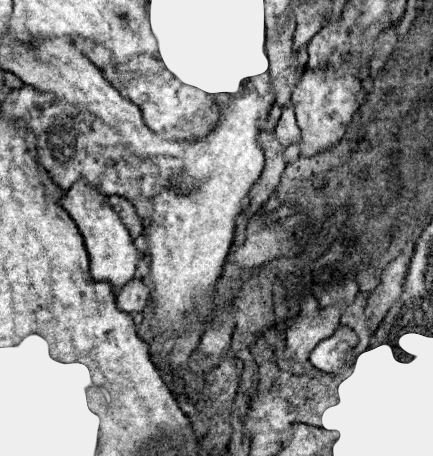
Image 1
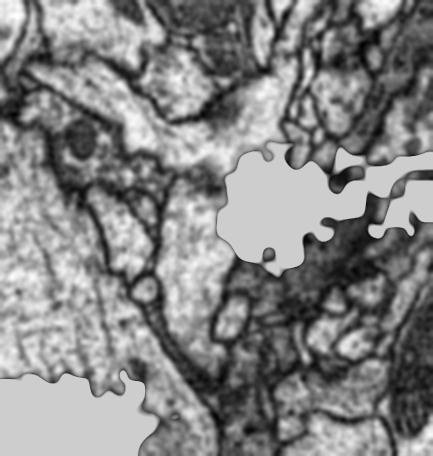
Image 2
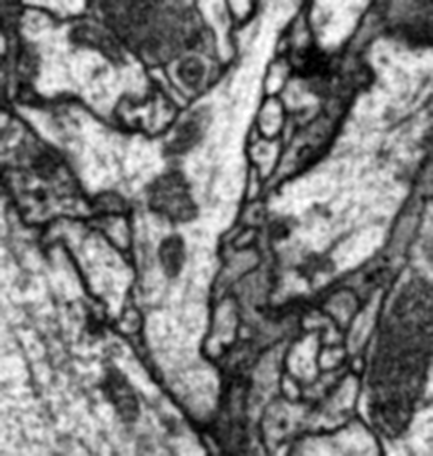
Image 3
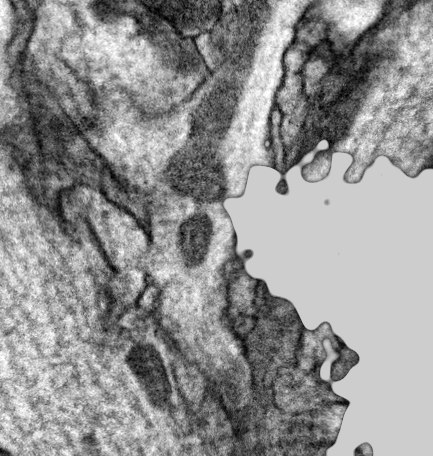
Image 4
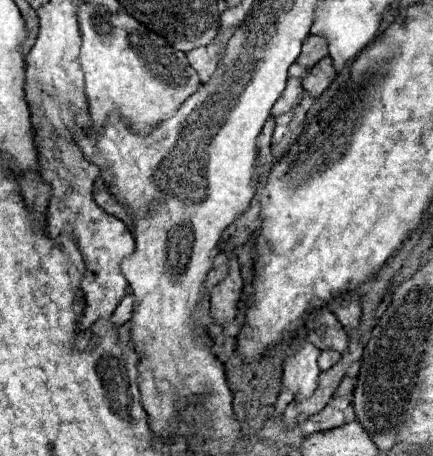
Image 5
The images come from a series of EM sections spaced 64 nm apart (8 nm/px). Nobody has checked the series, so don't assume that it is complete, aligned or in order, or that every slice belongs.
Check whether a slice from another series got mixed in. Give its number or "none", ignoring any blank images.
none

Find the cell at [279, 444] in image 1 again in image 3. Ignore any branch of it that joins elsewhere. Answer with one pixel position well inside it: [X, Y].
[282, 419]

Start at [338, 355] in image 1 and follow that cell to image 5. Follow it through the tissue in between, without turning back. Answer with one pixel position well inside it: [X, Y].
[328, 359]

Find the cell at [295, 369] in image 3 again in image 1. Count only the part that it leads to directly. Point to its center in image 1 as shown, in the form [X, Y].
[303, 336]

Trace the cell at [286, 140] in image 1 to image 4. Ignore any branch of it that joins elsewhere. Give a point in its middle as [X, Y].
[287, 99]

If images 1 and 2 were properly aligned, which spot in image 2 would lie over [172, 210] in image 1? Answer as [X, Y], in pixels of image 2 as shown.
[191, 202]

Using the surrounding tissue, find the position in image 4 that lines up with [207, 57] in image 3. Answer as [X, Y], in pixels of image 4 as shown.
[230, 32]

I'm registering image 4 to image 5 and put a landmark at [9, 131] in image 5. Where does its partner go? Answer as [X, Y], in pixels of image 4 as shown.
[9, 122]

